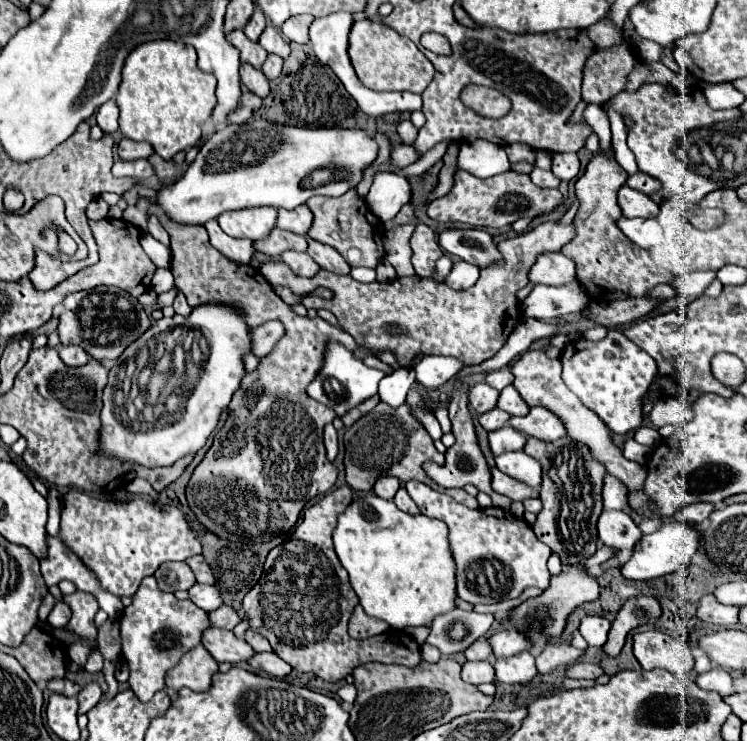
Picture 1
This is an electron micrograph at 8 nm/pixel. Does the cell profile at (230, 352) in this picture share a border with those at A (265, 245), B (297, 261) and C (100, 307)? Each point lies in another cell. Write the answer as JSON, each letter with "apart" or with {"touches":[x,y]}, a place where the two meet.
{"A":"apart","B":"apart","C":{"touches":[138,338]}}

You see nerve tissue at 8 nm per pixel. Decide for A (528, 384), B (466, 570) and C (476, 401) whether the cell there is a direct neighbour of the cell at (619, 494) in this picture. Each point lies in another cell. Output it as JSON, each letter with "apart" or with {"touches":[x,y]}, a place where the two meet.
{"A":{"touches":[623,484]},"B":"apart","C":"apart"}

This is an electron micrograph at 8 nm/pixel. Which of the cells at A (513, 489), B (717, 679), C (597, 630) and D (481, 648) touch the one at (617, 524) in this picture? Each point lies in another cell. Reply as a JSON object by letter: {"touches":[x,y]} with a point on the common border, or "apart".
{"A":"apart","B":"apart","C":"apart","D":"apart"}

